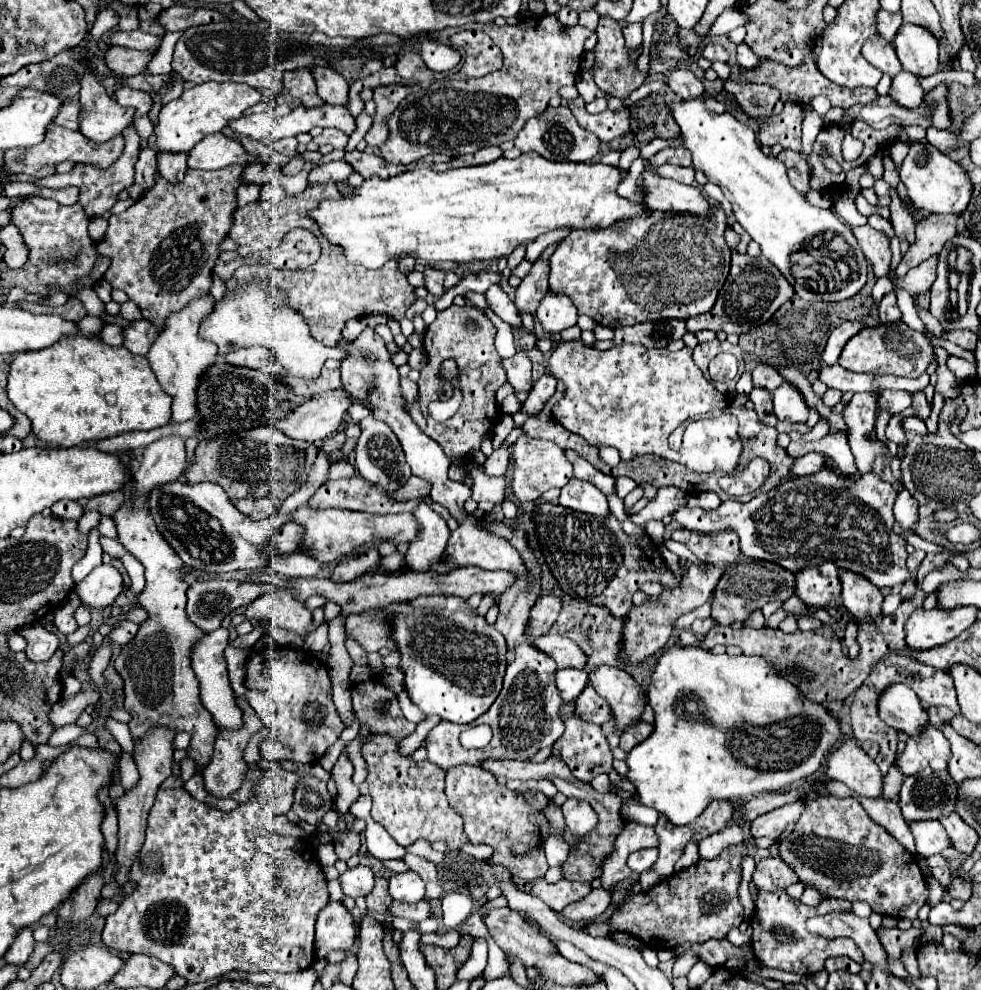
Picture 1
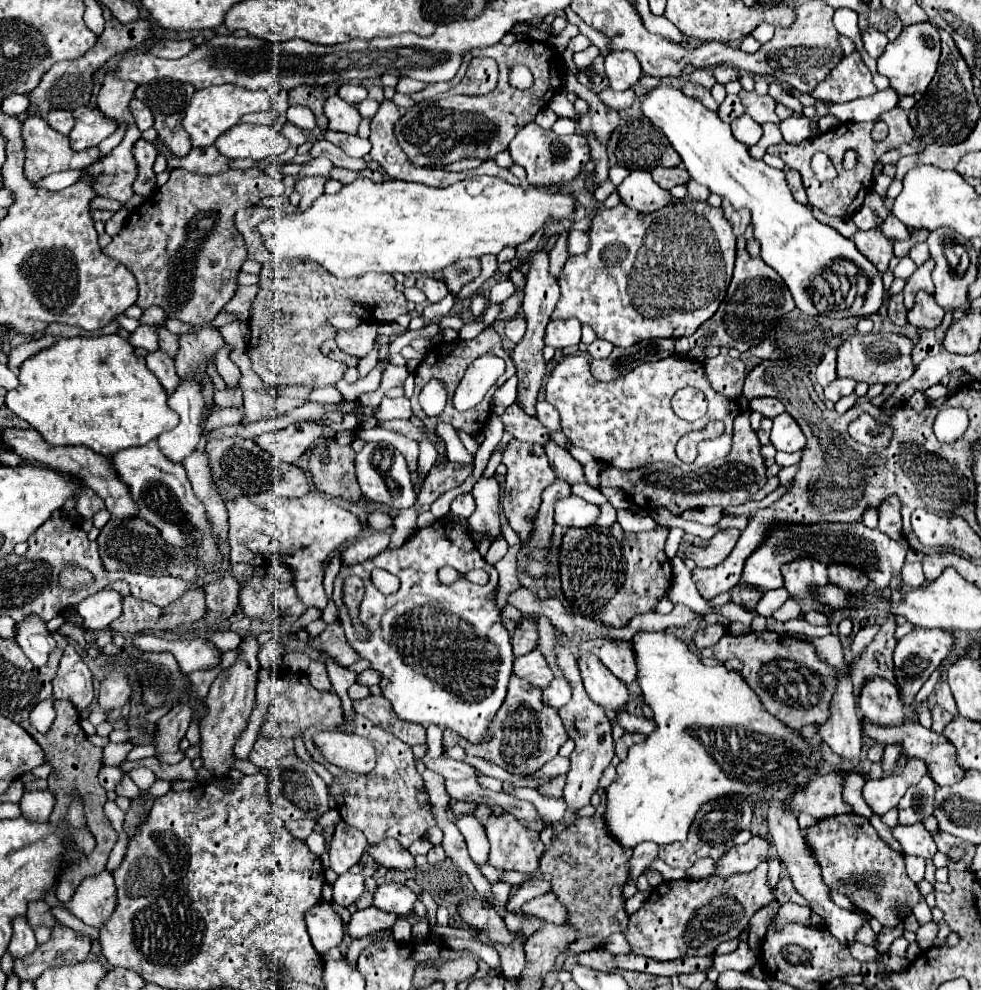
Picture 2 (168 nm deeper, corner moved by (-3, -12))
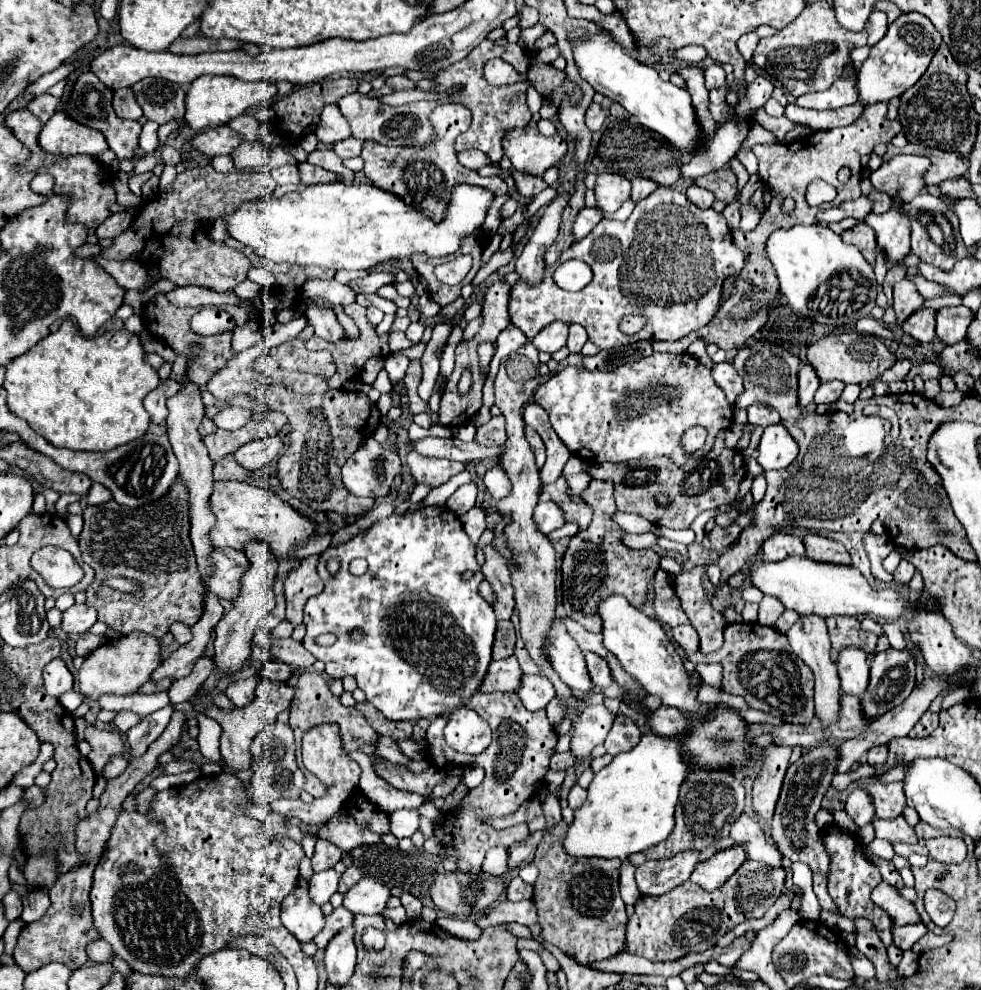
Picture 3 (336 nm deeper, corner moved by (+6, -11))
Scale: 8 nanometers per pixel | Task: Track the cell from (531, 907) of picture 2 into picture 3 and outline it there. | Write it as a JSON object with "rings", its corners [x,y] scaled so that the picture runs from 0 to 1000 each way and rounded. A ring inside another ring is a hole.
{"rings":[[[512,909],[504,917],[499,917],[499,921],[495,925],[487,927],[485,933],[489,937],[497,937],[497,935],[506,935],[506,933],[518,933],[518,931],[542,935],[542,933],[546,933],[546,929],[548,929],[546,927],[546,913],[542,909],[530,909],[530,911]]]}

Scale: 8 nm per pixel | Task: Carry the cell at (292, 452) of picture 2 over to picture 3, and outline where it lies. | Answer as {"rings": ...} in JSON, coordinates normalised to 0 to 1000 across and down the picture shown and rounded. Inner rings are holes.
{"rings":[[[283,440],[281,442],[269,442],[269,444],[261,444],[261,446],[249,448],[239,459],[239,463],[241,463],[241,467],[247,473],[259,477],[259,475],[275,469],[283,461],[285,453],[287,453],[287,444]]]}

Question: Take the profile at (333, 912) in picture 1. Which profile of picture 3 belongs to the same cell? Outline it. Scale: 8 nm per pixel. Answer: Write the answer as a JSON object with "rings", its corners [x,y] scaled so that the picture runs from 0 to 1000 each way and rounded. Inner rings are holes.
{"rings":[[[318,844],[308,846],[310,867],[306,869],[306,883],[302,899],[287,909],[287,933],[306,949],[316,952],[330,937],[330,923],[326,915],[322,915],[314,907],[314,887],[318,883],[316,865],[320,861],[320,851],[312,851]]]}

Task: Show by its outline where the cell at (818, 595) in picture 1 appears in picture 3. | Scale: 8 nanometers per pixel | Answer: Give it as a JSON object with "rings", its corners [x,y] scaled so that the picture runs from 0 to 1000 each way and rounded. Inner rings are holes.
{"rings":[[[789,537],[777,547],[777,564],[785,564],[785,568],[799,566],[805,560],[820,560],[818,543],[805,537]]]}

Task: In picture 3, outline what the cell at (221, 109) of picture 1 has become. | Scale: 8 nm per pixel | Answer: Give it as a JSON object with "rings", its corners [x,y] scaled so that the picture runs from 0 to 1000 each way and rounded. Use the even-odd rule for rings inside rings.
{"rings":[[[208,75],[200,79],[192,93],[190,93],[190,125],[198,131],[210,131],[210,129],[220,129],[232,125],[236,119],[249,115],[255,107],[261,107],[265,103],[273,103],[283,95],[281,85],[263,81],[263,83],[251,83],[239,77],[218,77],[218,75]]]}

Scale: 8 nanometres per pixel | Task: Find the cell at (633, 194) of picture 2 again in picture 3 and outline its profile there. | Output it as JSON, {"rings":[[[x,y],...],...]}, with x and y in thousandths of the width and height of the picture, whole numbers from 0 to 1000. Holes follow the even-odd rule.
{"rings":[[[610,176],[606,188],[608,210],[614,214],[628,214],[640,202],[640,192],[642,182],[628,176]]]}

